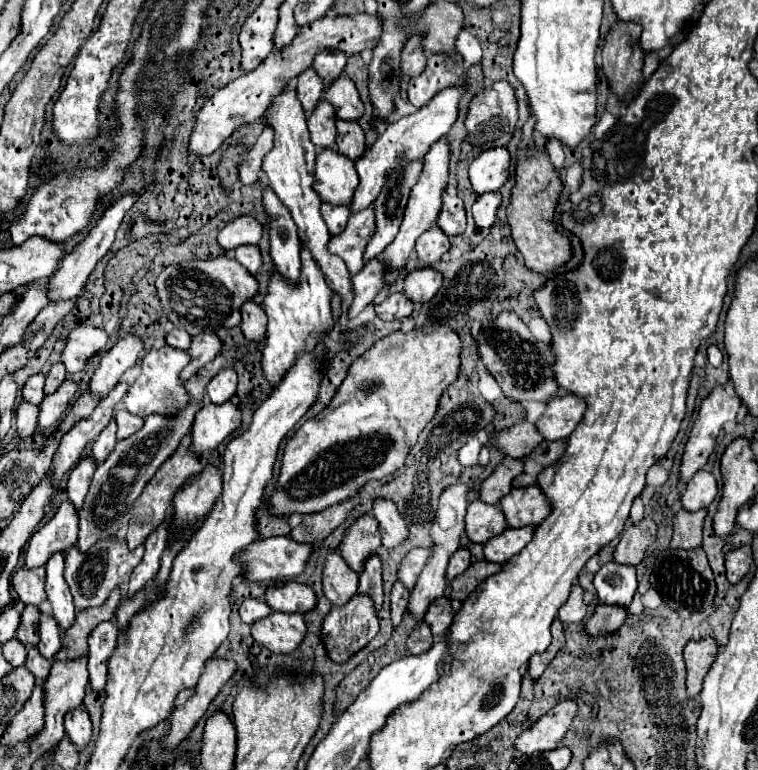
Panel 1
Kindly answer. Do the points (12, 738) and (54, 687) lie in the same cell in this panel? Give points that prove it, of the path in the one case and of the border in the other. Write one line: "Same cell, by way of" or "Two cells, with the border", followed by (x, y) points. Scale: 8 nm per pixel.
Two cells, with the border (35, 736), (36, 733), (41, 732), (41, 730), (43, 730), (43, 728), (45, 727), (46, 696), (43, 684)

